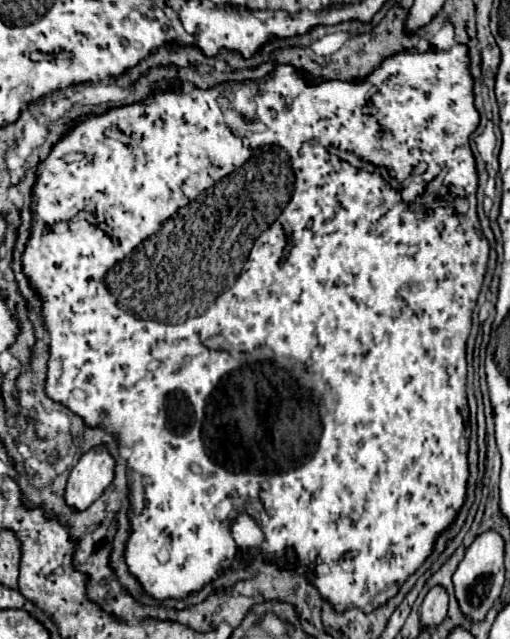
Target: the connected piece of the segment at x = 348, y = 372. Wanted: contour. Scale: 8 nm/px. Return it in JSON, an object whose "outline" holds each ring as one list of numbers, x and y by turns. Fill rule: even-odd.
{"outline":[[455,44,447,52,401,50,385,58,381,66,375,68,369,76,357,78,355,82,323,80,319,84,311,84,305,70,295,68,291,64,275,64,273,72,267,76,263,90,255,100,257,124,255,130,249,132,247,136,235,136,233,128,225,122,225,114,221,110,221,102,225,98,233,100,233,92,235,82,223,82,207,90,195,86,183,90,181,82,175,80,171,90,167,92,153,90,141,102,109,108,107,112,97,116,95,114,79,116,77,122,67,130,67,134,51,148,49,156,37,164,37,182,31,188,35,198,33,226,31,236,21,254,21,264,29,286,41,300,41,316,49,338,45,394,53,402,67,406,73,414,83,418,83,424,87,428,103,428,107,434,113,434,117,438,121,448,133,448,133,454,127,460,127,468,141,476,145,496,143,506,139,504,131,506,127,514,131,522,131,534,125,546,125,564,129,568,129,574,141,584,147,596,155,600,167,598,183,600,189,594,203,590,205,584,217,580,221,572,233,568,235,564,249,564,255,552,261,554,271,564,277,564,279,558,293,554,295,564,287,562,285,568,295,570,297,566,311,566,309,572,305,572,307,580,319,590,319,594,333,606,335,612,357,608,369,614,379,606,383,606,389,598,393,598,405,584,405,580,419,570,419,566,429,558,437,536,457,518,467,498,467,478,469,478,467,450,471,428,469,428,469,406,466,396,466,344,471,331,471,314,476,306,489,260,489,242,483,236,477,220,477,200,475,200,477,168,469,146,469,136,479,126,479,112,473,104,475,96,473,96,473,78,469,72,469,52,465,44],[369,92,371,104,379,108,377,116,365,116,361,112,361,106,369,102,367,100],[109,126,117,126,119,132,127,136,127,140,123,142,111,138],[327,146,351,150,353,154,371,164,385,166,389,174,397,180,405,180,421,160,427,162,427,170,413,178,409,186,403,187,399,192,392,189,377,172,353,168,349,162,339,160,335,154,327,150],[441,170,447,170,445,184,453,184,449,186,451,198,461,196,469,200,467,214,457,216,455,212,425,212,425,210,406,212,407,204,412,202,421,204,421,208,425,206,423,204,423,196,427,190,425,186,431,180,435,180],[285,224,289,224,291,230,291,250,287,256,285,256,287,244],[285,356,297,358,299,364,303,364,309,372,319,374,329,390,329,396,333,398,333,408,329,408,329,416,321,420,321,436,317,440,317,448,313,448,313,456,309,456,309,460,301,460,297,468,293,468,291,464,293,458,275,456,275,444,259,444,259,436,255,436,253,440,253,436,251,438,245,436,243,430,243,392,259,392,259,384,251,386,251,390,243,388,243,364,245,368,251,368,251,364,257,362,257,358,269,358,273,362],[225,498,249,498,249,514,257,520,265,536,263,546,253,548,251,556,245,556,245,552,231,538,229,522,223,524,215,518,215,506],[163,548,169,550,167,560,159,558]]}

